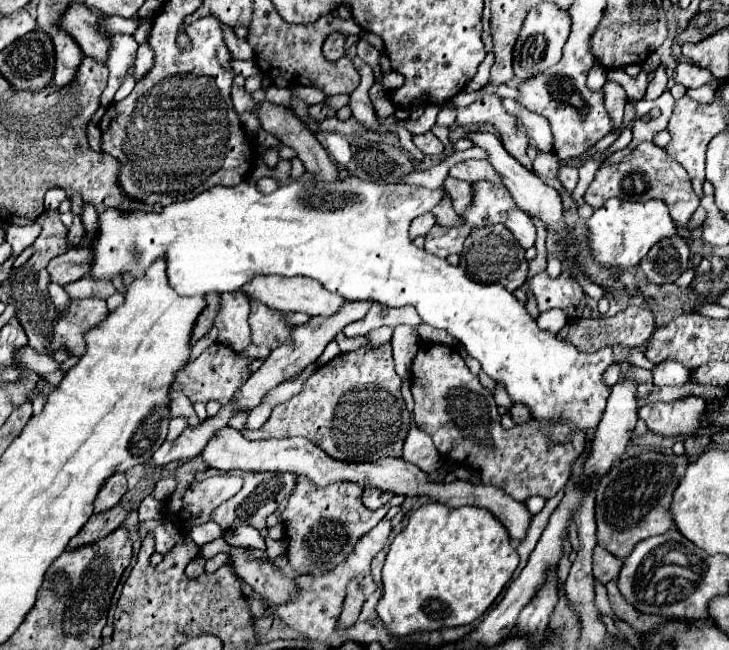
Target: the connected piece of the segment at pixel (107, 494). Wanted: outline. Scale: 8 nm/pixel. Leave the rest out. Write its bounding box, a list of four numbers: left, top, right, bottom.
[95,474,127,514]

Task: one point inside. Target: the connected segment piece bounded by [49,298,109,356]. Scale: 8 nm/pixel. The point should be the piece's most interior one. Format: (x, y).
(81, 315)

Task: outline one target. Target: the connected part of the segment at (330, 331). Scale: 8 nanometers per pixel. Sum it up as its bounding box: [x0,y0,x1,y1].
[233,302,373,412]

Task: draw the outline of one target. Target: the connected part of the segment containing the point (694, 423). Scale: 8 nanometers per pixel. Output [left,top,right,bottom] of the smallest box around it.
[639,396,705,436]

